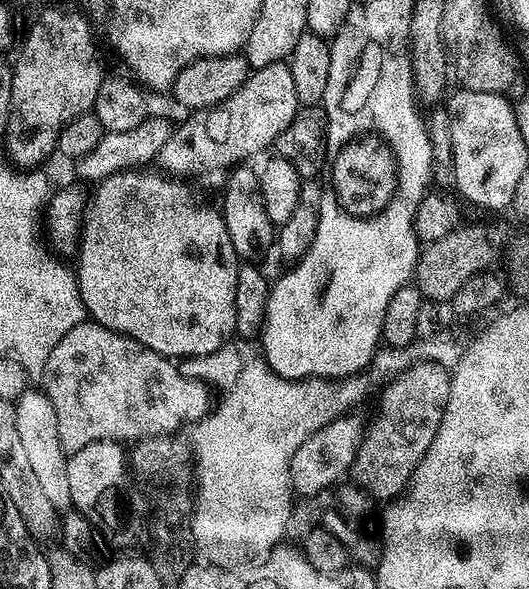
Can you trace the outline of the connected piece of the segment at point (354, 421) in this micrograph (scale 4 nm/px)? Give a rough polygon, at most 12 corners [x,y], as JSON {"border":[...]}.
{"border":[[347,414],[293,454],[294,490],[319,496],[351,472],[366,434]]}

